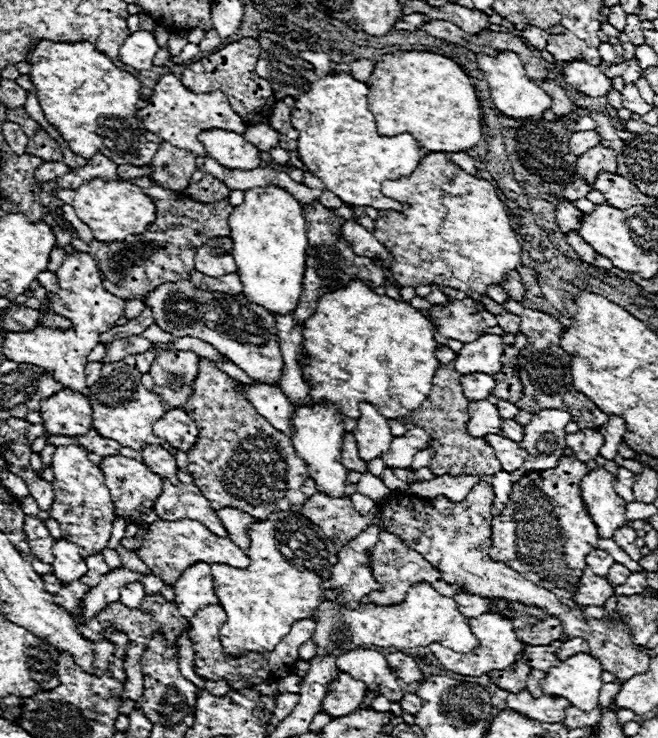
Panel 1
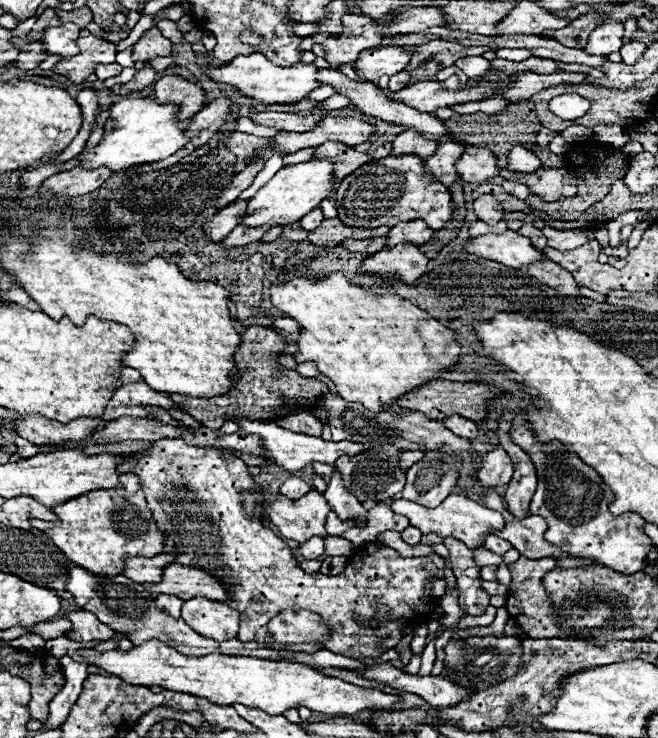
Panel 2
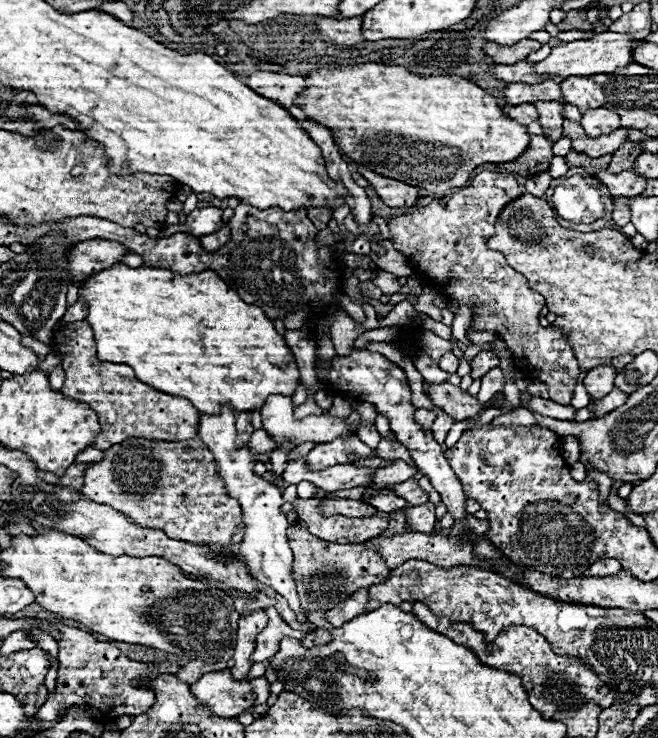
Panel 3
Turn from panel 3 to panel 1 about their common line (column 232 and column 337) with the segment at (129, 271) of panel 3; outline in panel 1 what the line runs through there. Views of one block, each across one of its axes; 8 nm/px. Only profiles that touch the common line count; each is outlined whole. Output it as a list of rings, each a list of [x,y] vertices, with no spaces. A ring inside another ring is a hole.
[[[354,280],[346,288],[330,292],[318,300],[316,312],[310,320],[304,322],[304,348],[306,348],[306,366],[304,376],[312,382],[312,398],[316,402],[332,402],[344,416],[358,418],[358,404],[370,402],[380,408],[380,414],[388,420],[402,418],[410,420],[410,414],[422,406],[430,396],[432,378],[440,362],[436,358],[436,340],[430,320],[416,308],[406,302],[398,302],[388,296],[380,296],[370,290],[364,282]]]

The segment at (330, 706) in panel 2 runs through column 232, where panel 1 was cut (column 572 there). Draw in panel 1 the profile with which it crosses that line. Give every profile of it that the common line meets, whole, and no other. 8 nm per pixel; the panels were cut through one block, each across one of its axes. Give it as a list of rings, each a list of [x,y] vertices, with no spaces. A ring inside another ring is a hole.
[[[574,654],[568,660],[562,660],[558,666],[550,668],[546,672],[546,678],[540,682],[544,694],[548,696],[560,696],[566,698],[568,702],[574,704],[574,708],[590,712],[594,708],[598,708],[598,696],[600,696],[600,688],[602,688],[602,664],[598,662],[598,658],[594,658],[592,654]]]

